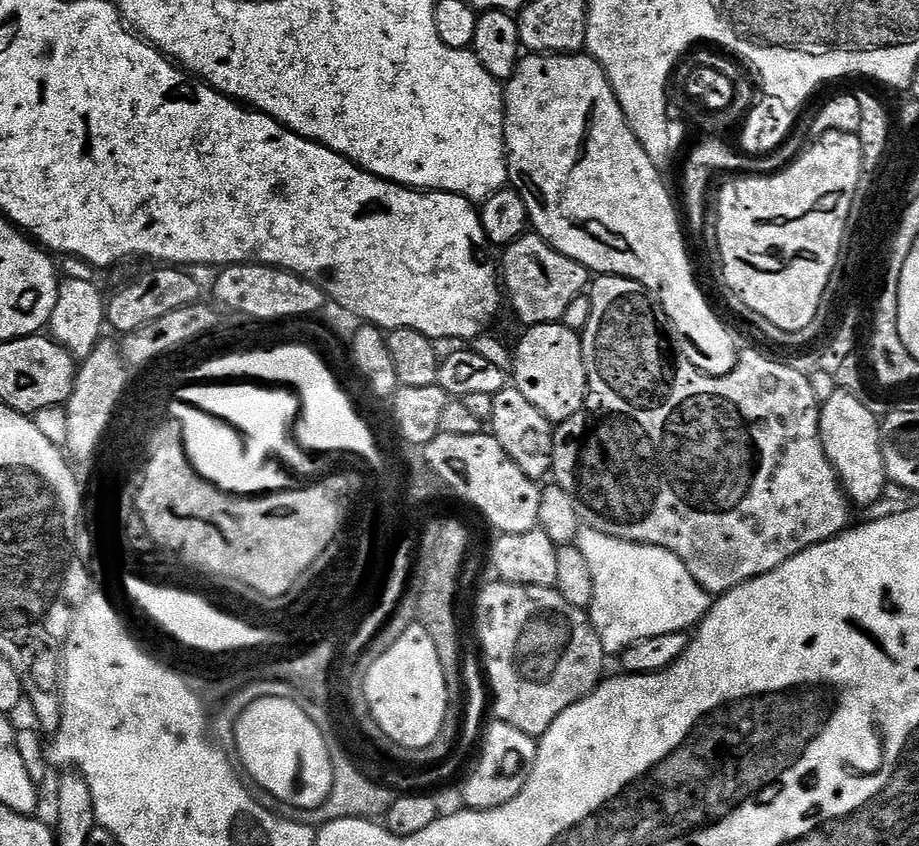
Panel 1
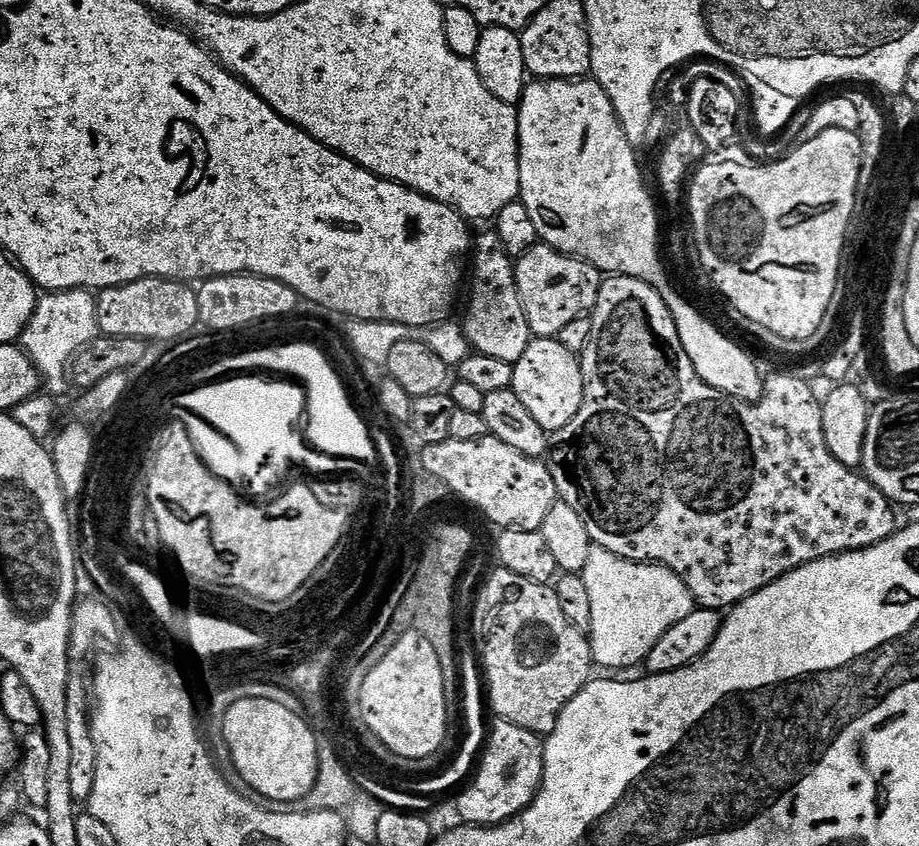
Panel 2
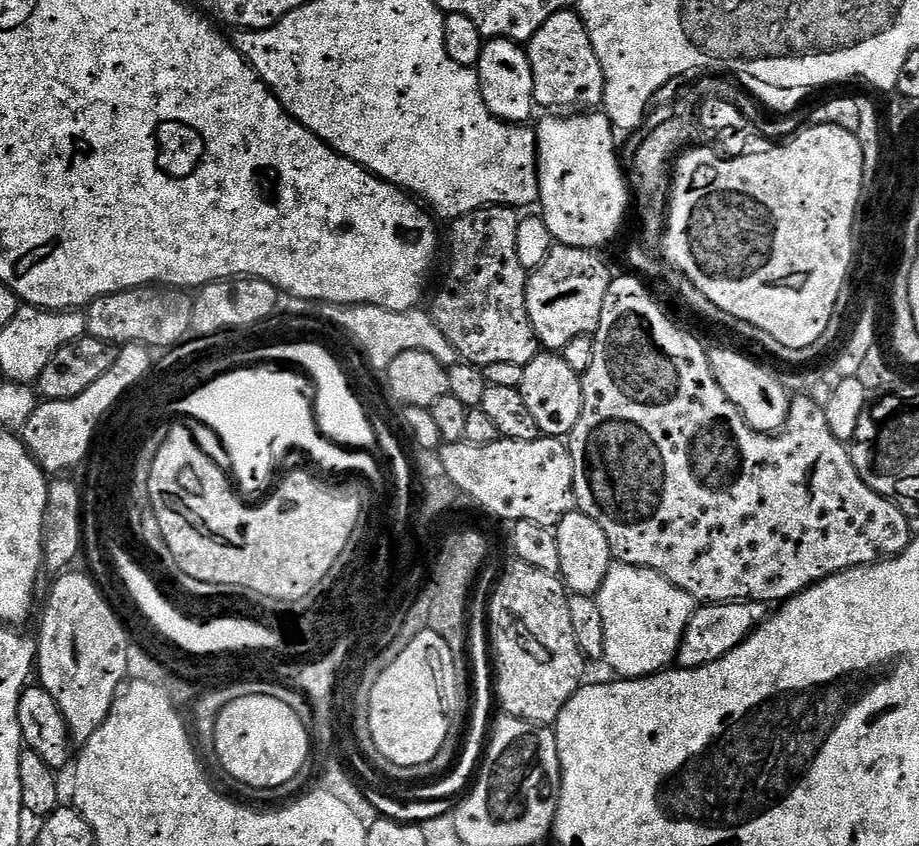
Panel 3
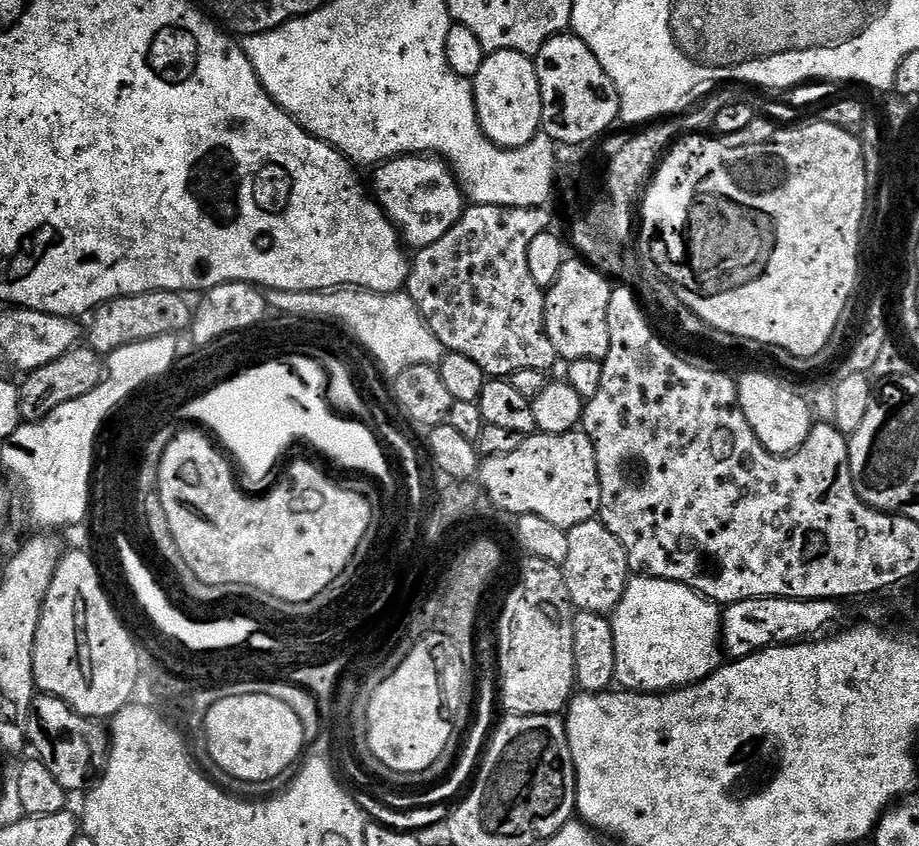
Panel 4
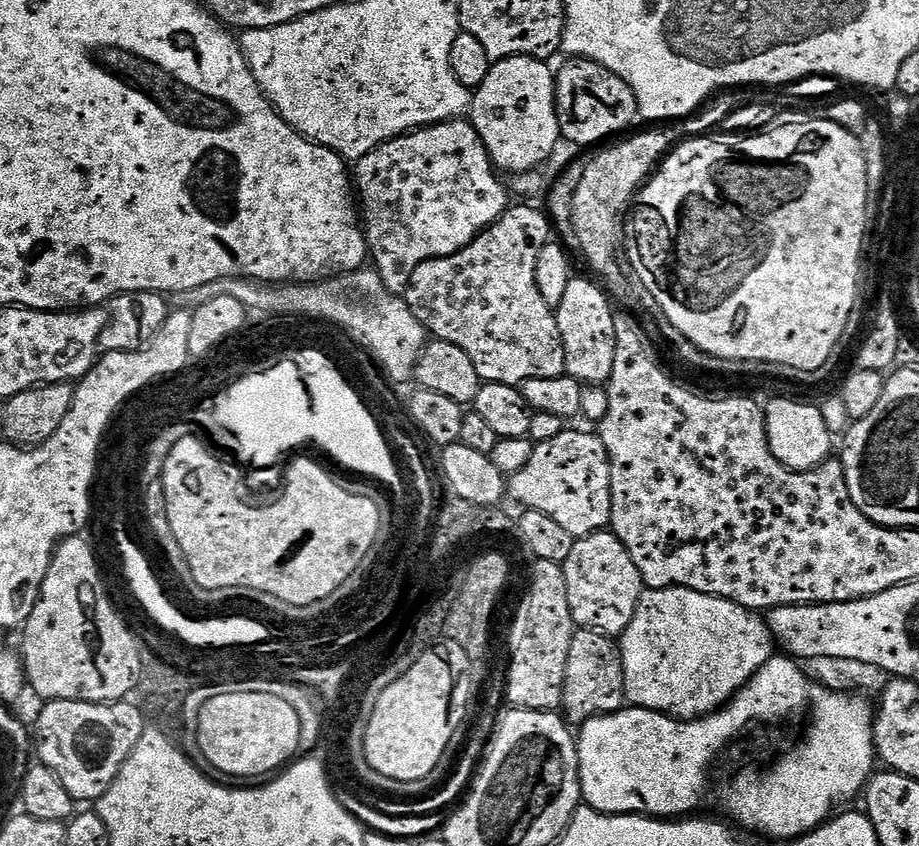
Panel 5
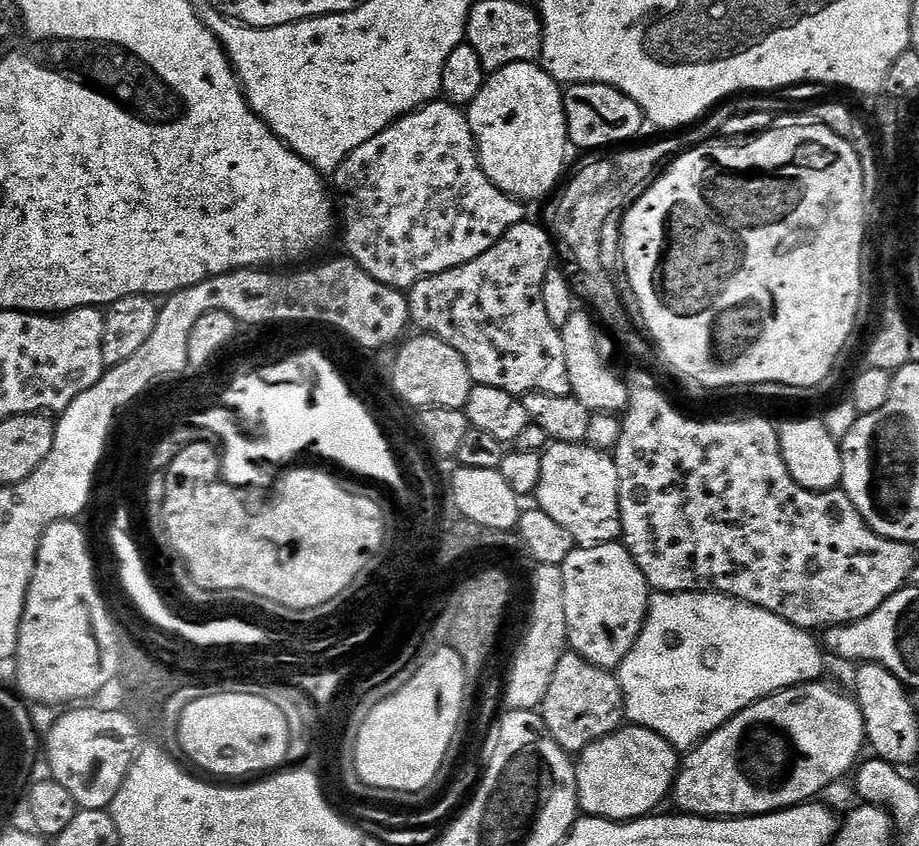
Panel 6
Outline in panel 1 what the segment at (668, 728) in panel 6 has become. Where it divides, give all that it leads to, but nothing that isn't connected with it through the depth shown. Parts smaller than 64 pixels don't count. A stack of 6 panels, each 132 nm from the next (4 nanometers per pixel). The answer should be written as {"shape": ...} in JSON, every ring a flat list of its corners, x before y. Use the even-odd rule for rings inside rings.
{"shape":[[587,526,581,527,580,532,576,535,575,546,578,550,582,550,582,554,590,566,590,574,594,574,594,598,592,599,590,615,592,625,598,634,598,638,602,642,605,653,612,654,613,652,613,654,619,654,626,651,630,646,642,642,646,638,658,638,658,634,674,634,675,632,687,633,689,630,695,629,696,625,699,624,708,613,710,593,706,590,702,590,702,586,698,586,698,582,694,582,694,574,690,574,690,570,686,570,686,566,682,562,682,558,678,558,678,554,674,554,662,546,650,546,649,544,639,544,633,540,614,538,610,534,602,534,598,530]]}

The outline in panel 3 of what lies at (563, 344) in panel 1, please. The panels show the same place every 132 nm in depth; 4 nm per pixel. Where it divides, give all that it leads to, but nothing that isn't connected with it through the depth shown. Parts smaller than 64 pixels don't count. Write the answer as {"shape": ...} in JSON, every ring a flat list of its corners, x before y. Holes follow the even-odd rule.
{"shape":[[541,351,524,367,519,390,522,398,526,398,526,406,534,413,534,422,538,422,543,435,567,438,574,426,578,426,578,418,582,418,584,381,581,373,570,368,563,355]]}

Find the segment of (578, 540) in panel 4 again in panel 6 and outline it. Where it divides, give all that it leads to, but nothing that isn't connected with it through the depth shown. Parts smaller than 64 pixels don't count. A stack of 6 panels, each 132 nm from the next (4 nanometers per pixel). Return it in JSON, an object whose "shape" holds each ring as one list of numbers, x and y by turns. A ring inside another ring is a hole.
{"shape":[[620,542,578,546,570,554,570,558,566,558,566,562,560,565,560,569,562,570,562,583,566,590,566,626,568,627,569,649,599,668,619,669,626,654,630,654,634,642,638,642,638,634,648,616,650,589,642,570,638,570,634,558]]}

